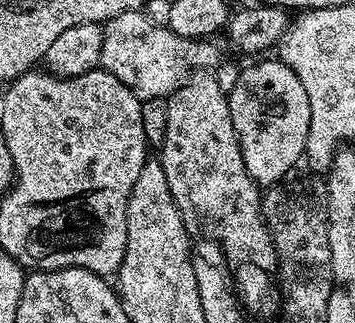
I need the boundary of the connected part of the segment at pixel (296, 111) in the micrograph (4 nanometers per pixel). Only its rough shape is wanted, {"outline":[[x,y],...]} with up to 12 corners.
{"outline":[[279,58],[228,104],[246,173],[267,189],[304,159],[310,97]]}

